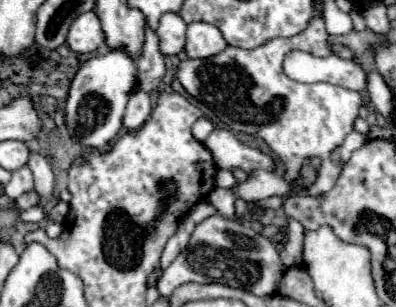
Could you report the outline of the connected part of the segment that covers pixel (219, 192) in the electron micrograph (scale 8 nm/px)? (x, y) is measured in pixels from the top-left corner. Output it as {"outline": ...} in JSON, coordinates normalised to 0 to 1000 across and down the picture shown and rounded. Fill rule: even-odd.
{"outline":[[[545,609],[545,616],[530,622],[525,648],[530,648],[530,661],[535,661],[566,707],[576,707],[576,713],[591,707],[591,694],[596,694],[591,661],[596,661],[601,635],[596,635],[586,616],[556,616],[556,609]]]}

